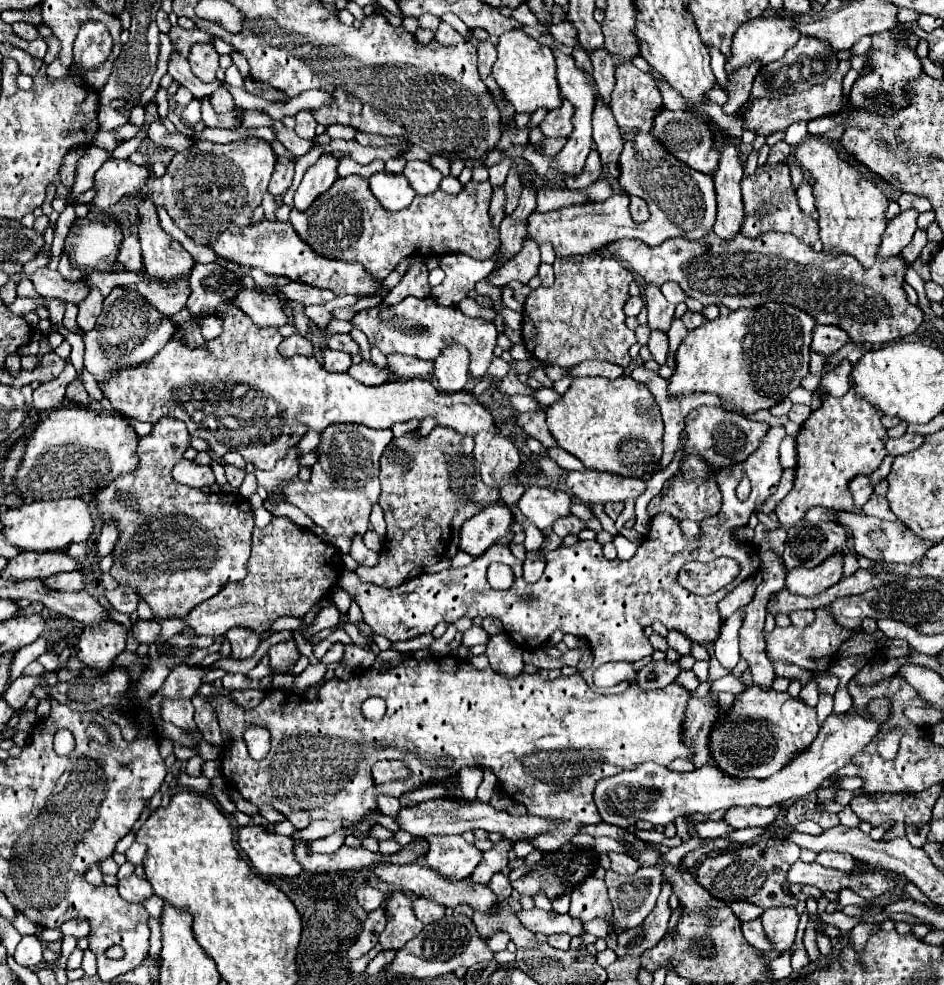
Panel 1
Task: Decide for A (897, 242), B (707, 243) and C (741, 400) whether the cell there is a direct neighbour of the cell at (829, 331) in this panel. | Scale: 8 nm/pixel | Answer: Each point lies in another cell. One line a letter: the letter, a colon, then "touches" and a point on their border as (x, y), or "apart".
A: apart
B: touches (837, 326)
C: touches (812, 336)

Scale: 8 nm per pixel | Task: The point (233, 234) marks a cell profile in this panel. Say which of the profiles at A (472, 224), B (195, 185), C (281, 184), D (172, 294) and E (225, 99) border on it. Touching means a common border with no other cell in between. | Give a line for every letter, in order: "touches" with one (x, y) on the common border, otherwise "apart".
A: touches (330, 258)
B: touches (226, 228)
C: apart
D: apart
E: apart

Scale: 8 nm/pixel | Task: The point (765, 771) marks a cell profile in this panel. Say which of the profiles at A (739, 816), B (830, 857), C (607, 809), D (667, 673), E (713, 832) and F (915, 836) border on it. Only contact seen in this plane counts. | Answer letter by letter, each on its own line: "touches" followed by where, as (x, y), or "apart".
A: apart
B: apart
C: touches (774, 772)
D: apart
E: apart
F: apart

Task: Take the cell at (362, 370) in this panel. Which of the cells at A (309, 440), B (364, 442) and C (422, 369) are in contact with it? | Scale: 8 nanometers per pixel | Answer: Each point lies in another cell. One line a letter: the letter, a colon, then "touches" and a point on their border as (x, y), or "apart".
A: apart
B: apart
C: touches (393, 370)

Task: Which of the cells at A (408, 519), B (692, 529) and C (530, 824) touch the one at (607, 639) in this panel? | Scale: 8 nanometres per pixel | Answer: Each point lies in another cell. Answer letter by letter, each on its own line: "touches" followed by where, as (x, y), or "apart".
A: touches (376, 584)
B: touches (685, 536)
C: apart

